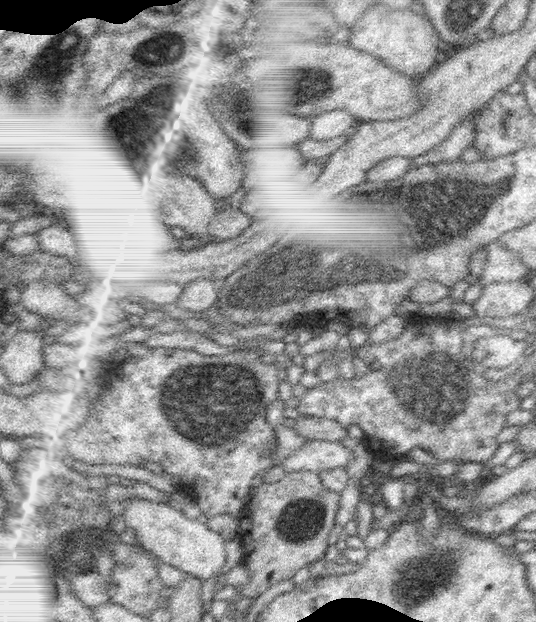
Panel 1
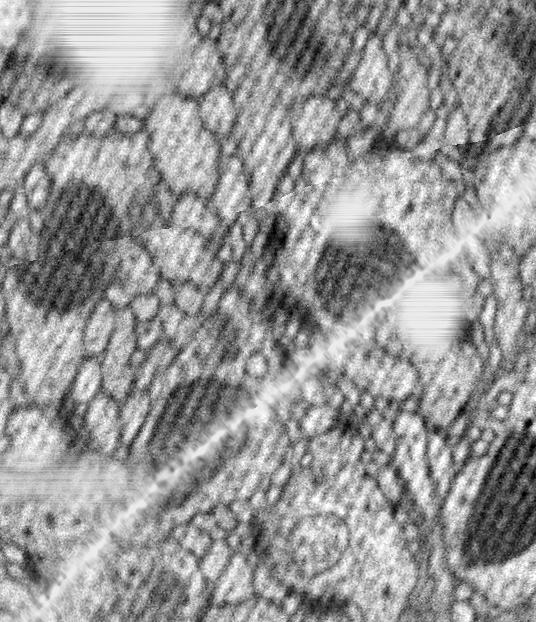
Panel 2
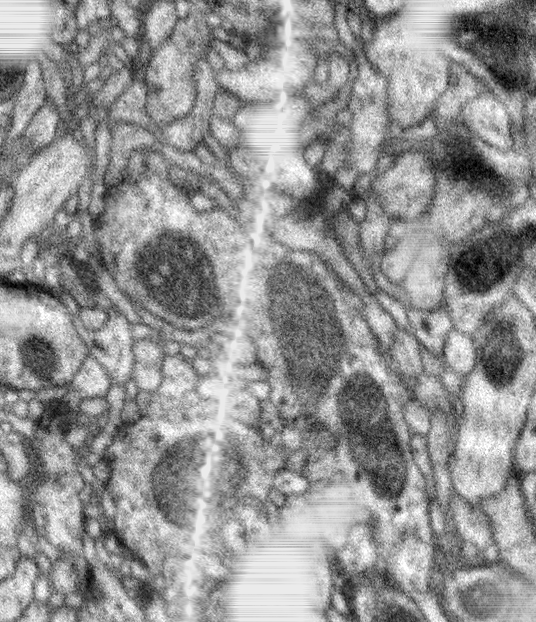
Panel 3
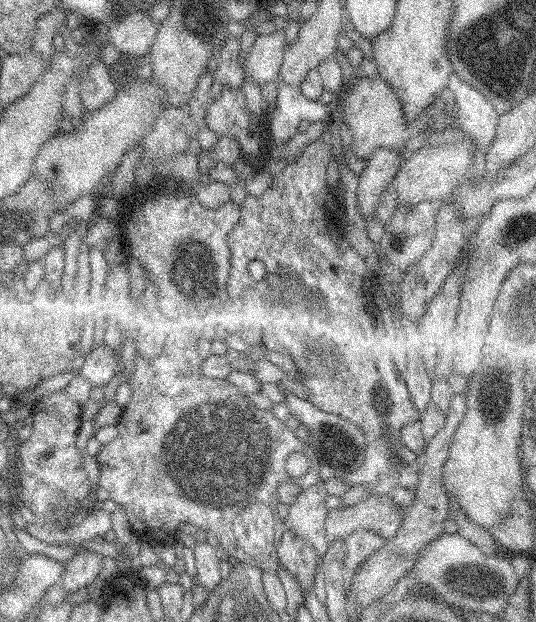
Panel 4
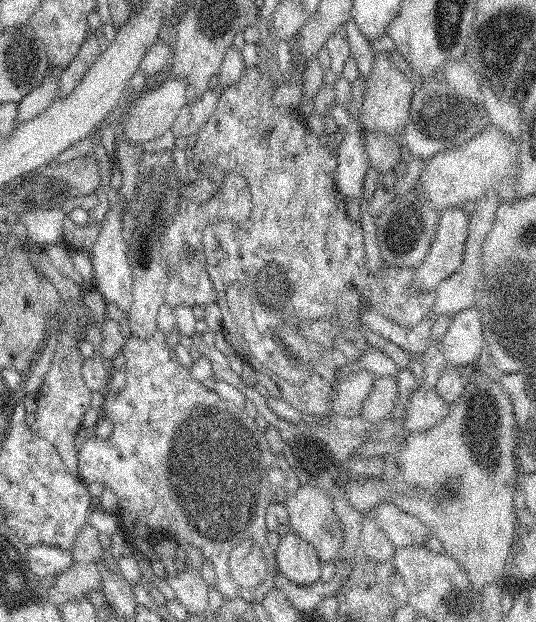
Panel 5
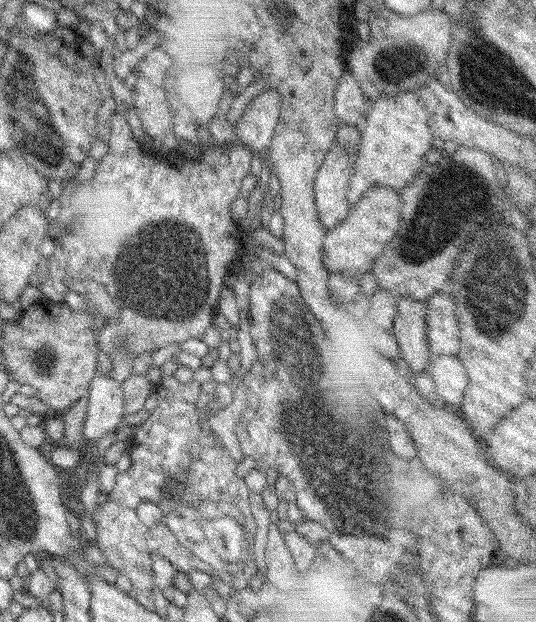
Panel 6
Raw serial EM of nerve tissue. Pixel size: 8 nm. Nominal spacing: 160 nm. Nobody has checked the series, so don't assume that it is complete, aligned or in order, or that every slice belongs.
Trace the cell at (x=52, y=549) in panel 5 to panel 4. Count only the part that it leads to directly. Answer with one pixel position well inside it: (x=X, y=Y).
(x=36, y=574)

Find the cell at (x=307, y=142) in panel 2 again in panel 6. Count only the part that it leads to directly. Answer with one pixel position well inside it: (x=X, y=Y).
(x=254, y=129)

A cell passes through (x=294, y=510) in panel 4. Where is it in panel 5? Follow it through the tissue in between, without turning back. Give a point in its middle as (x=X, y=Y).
(x=310, y=514)

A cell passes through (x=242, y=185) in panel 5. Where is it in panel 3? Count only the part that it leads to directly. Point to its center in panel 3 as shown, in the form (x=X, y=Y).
(x=172, y=263)

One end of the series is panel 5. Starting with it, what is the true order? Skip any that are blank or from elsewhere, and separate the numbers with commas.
5, 4, 3, 1, 6, 2

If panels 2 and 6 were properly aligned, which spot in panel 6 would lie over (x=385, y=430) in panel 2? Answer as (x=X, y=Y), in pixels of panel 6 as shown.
(x=124, y=415)

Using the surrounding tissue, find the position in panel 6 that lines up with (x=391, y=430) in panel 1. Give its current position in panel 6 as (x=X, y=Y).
(x=143, y=438)

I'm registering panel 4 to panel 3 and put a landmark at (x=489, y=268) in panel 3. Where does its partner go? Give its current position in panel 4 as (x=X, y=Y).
(x=482, y=267)

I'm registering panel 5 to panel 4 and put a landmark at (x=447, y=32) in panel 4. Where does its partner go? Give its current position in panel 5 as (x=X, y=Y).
(x=452, y=30)

